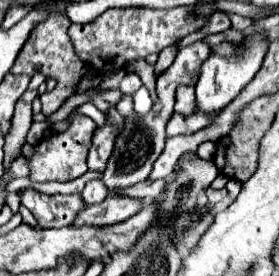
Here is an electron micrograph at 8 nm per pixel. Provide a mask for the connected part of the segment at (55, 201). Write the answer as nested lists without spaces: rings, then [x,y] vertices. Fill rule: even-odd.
[[[21,188],[19,190],[21,204],[35,216],[39,226],[47,228],[63,228],[69,226],[75,216],[85,208],[85,202],[79,194],[63,196],[63,194],[41,194],[35,188]]]

